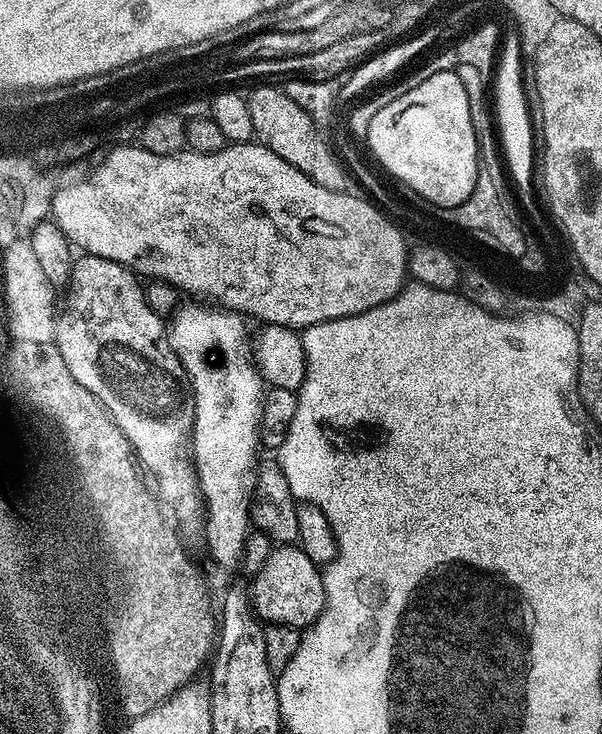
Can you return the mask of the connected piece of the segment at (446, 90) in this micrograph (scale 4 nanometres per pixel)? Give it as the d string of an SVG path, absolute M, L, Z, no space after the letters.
M435 70L426 82L421 82L389 105L382 105L378 114L369 122L367 146L372 147L376 160L389 172L393 181L406 185L422 198L438 207L458 207L470 198L475 188L478 167L478 132L472 123L473 108L466 98L466 86L462 86L459 71Z

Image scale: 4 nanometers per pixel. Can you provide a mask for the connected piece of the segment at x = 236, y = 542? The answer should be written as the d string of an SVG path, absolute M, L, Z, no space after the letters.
M181 307L175 313L170 324L172 349L182 362L184 373L189 378L193 389L200 390L203 384L212 388L228 387L232 392L200 392L195 393L196 417L192 427L192 455L194 457L195 479L202 484L202 494L208 508L209 522L206 525L210 556L220 564L232 564L241 559L244 543L250 531L250 513L256 495L258 479L258 463L256 464L256 448L258 449L258 433L260 430L260 405L266 391L262 377L250 355L250 344L244 341L245 317L231 310L212 308Z

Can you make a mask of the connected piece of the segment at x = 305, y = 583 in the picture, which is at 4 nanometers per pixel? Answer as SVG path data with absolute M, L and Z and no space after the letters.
M276 546L262 570L251 577L250 604L261 621L307 629L324 613L324 577L321 569L298 546Z

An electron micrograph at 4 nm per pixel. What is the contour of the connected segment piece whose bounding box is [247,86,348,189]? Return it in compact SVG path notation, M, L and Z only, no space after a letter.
M253 87L253 92L247 93L248 105L250 106L250 118L254 121L254 136L259 143L265 144L278 158L283 158L290 162L306 178L314 182L320 181L321 184L328 185L328 188L343 189L347 186L344 176L340 173L340 168L336 167L335 160L332 160L325 152L324 147L315 141L312 126L308 123L307 116L296 108L292 101L287 97L281 96L279 92L272 89L261 89Z

